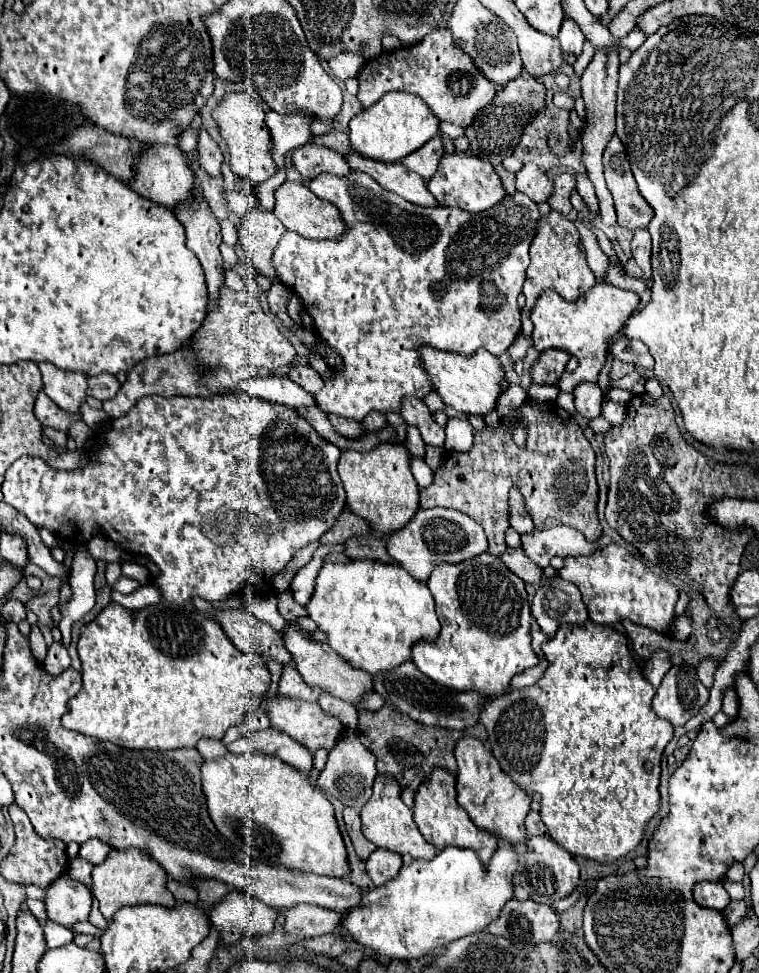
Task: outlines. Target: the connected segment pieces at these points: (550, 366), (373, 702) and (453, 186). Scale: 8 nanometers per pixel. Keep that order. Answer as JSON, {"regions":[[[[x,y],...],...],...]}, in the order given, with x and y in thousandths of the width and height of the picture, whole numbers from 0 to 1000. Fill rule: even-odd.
{"regions":[[[[721,359],[721,361],[715,361],[710,365],[710,369],[705,371],[702,379],[700,379],[702,394],[710,394],[710,396],[734,394],[739,383],[747,377],[750,367],[752,365],[747,361],[736,361],[736,359]]],[[[491,710],[491,712],[486,712],[486,714],[478,714],[478,720],[473,723],[473,727],[478,729],[478,731],[497,731],[499,727],[505,727],[505,718]]],[[[586,157],[578,165],[576,178],[563,188],[563,194],[576,205],[578,211],[605,213],[618,219],[639,217],[639,215],[655,211],[657,207],[663,207],[663,202],[668,200],[650,170],[642,168],[642,163],[628,161],[623,157]]]]}

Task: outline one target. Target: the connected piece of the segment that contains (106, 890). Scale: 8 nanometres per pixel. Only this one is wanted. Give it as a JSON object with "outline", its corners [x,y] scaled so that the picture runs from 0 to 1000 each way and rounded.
{"outline":[[[149,873],[136,887],[123,891],[120,903],[123,903],[123,922],[130,926],[130,936],[136,938],[138,945],[146,945],[165,930],[188,930],[188,928],[215,932],[231,930],[228,920],[217,912],[220,910],[217,893],[186,873]]]}

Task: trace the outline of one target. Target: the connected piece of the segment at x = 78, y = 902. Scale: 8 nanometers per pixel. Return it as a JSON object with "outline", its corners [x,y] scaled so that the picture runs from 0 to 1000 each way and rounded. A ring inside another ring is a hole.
{"outline":[[[88,897],[78,899],[65,912],[62,912],[62,922],[59,922],[59,934],[67,947],[94,953],[101,947],[112,947],[117,942],[123,922],[120,916],[94,903]]]}

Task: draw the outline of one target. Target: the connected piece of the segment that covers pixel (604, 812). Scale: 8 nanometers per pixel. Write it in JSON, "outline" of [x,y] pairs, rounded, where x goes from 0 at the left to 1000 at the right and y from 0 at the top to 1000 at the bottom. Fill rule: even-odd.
{"outline":[[[773,638],[768,642],[742,642],[734,646],[734,651],[726,657],[721,657],[713,663],[713,669],[723,679],[723,686],[715,692],[715,696],[700,706],[679,708],[679,710],[655,714],[644,723],[639,723],[639,727],[634,731],[634,743],[642,749],[647,772],[652,776],[652,780],[660,784],[663,792],[689,813],[702,813],[702,815],[713,817],[710,838],[713,838],[713,844],[721,848],[726,862],[734,864],[742,873],[747,873],[752,879],[768,879],[768,881],[776,881],[776,883],[789,885],[789,887],[805,887],[805,885],[826,879],[829,875],[839,873],[852,844],[868,834],[868,813],[866,813],[868,794],[871,794],[868,784],[871,784],[871,776],[874,776],[876,766],[887,760],[887,745],[863,735],[863,731],[858,727],[863,706],[858,702],[852,702],[852,698],[847,698],[845,688],[829,669],[826,655],[818,653],[813,646],[808,646],[802,642],[787,642],[781,638]]]}

